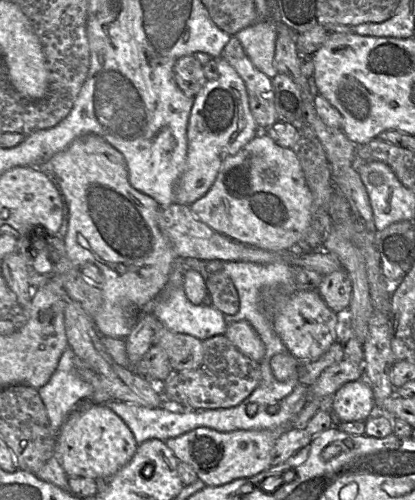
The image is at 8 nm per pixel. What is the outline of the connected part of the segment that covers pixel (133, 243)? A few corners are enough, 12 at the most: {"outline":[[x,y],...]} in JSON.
{"outline":[[94,134],[37,168],[63,238],[103,274],[93,318],[126,338],[178,259],[161,206]]}

